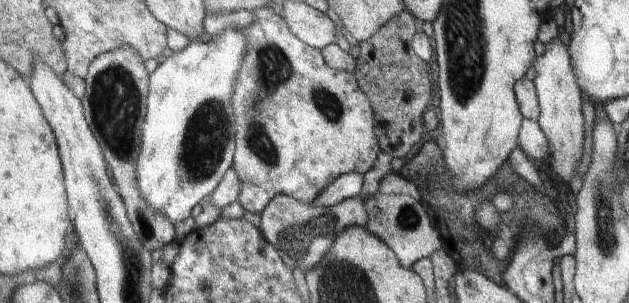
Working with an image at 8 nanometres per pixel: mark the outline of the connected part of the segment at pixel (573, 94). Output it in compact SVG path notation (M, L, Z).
M554 39L545 45L543 55L535 57L533 66L537 74L532 82L539 106L539 115L535 121L547 138L552 174L568 186L575 175L575 168L580 160L583 147L580 90L575 83L575 74L569 63L569 54L560 40Z

